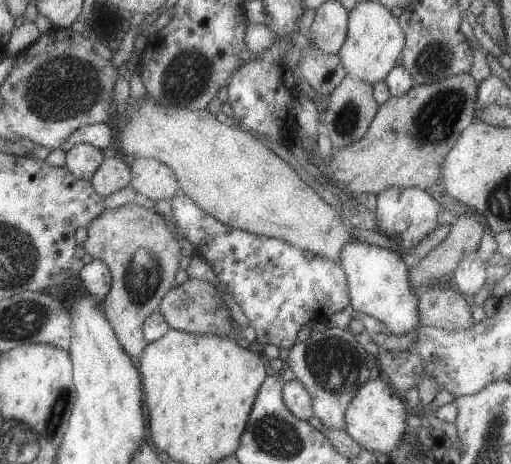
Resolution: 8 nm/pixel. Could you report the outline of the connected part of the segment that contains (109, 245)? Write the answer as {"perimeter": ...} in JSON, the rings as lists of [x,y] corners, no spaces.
{"perimeter":[[[137,203],[103,210],[89,224],[88,238],[82,246],[86,254],[109,266],[112,284],[109,294],[103,299],[105,318],[111,322],[121,347],[138,361],[148,345],[143,333],[145,320],[159,310],[165,294],[175,286],[181,246],[162,215]]]}

